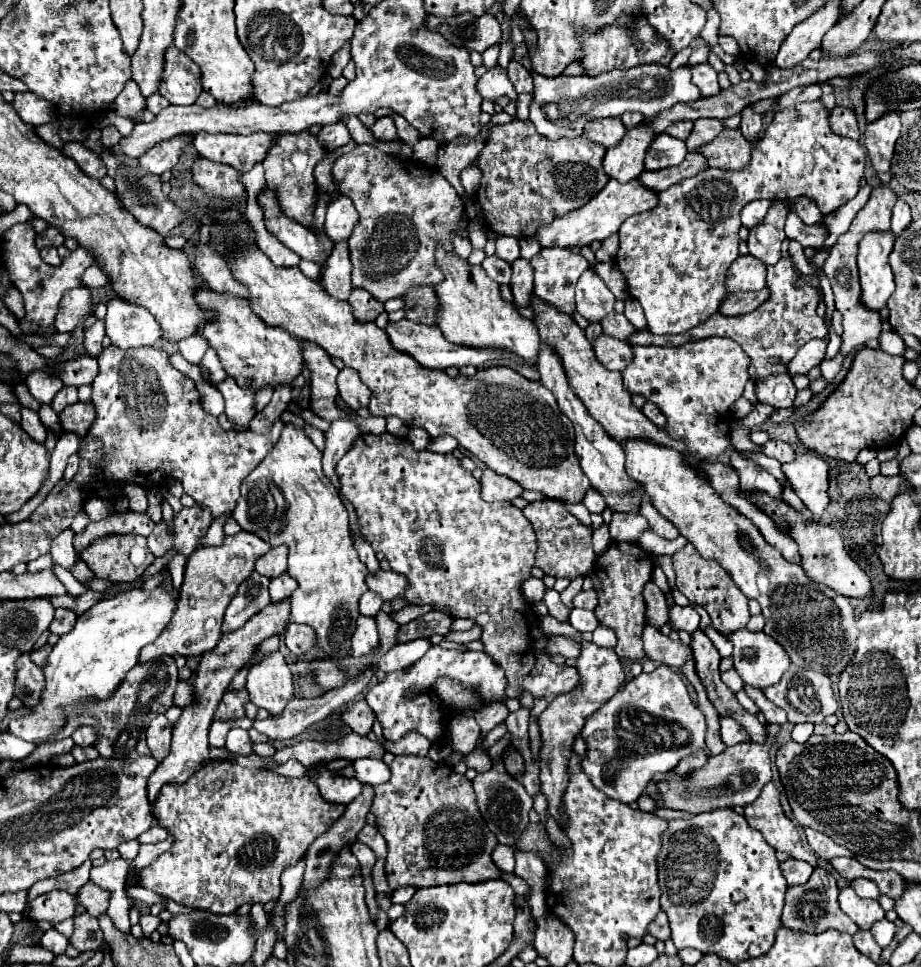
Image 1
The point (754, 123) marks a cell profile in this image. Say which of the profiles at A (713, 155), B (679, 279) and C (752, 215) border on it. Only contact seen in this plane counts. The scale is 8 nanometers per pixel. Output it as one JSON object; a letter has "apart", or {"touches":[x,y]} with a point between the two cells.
{"A":{"touches":[745,138]},"B":{"touches":[759,137]},"C":"apart"}

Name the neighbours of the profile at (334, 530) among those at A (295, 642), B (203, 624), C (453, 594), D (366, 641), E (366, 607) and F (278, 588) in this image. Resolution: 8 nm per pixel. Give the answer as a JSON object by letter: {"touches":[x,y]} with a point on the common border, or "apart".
{"A":{"touches":[306,625]},"B":{"touches":[257,536]},"C":{"touches":[338,494]},"D":{"touches":[353,634]},"E":{"touches":[359,601]},"F":{"touches":[295,580]}}

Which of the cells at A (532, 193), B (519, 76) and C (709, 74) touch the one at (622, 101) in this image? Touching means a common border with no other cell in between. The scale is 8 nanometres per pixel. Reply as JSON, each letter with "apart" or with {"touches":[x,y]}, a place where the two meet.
{"A":{"touches":[541,133]},"B":{"touches":[532,81]},"C":{"touches":[695,84]}}

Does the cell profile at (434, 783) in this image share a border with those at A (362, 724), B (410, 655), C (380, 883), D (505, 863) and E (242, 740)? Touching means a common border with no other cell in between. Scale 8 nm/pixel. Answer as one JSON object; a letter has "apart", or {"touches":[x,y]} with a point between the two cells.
{"A":"apart","B":"apart","C":{"touches":[385,876]},"D":{"touches":[493,859]},"E":"apart"}

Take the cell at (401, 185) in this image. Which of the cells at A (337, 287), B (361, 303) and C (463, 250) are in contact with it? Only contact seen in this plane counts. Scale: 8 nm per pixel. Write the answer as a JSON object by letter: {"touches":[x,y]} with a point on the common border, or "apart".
{"A":{"touches":[351,264]},"B":{"touches":[370,293]},"C":{"touches":[450,239]}}

